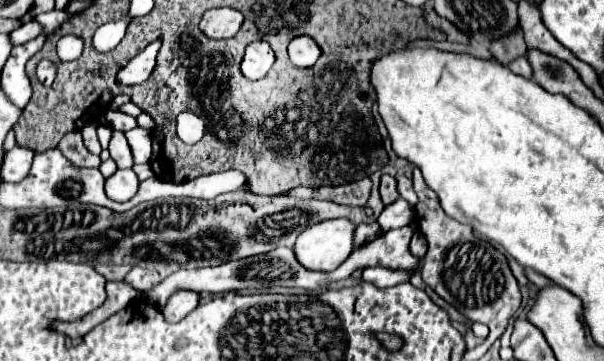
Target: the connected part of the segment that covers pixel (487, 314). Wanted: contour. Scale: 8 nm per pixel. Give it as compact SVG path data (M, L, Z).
M414 167L412 181L418 195L418 205L414 207L414 221L418 223L420 233L428 239L428 253L422 259L420 271L422 279L442 299L454 305L464 317L488 325L490 343L494 343L502 337L510 317L518 311L522 301L518 281L514 279L506 257L488 241L478 239L472 233L470 225L462 225L442 211L438 195L426 185L418 167Z

